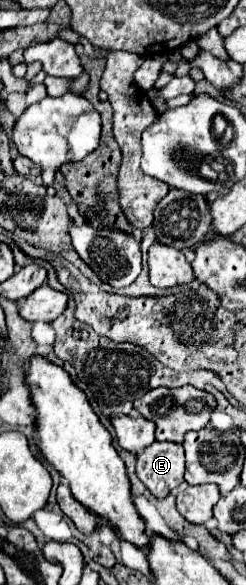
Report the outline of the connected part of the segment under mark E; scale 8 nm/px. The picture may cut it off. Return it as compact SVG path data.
M154 441L138 455L136 475L154 497L164 499L174 487L178 487L184 481L182 445Z

